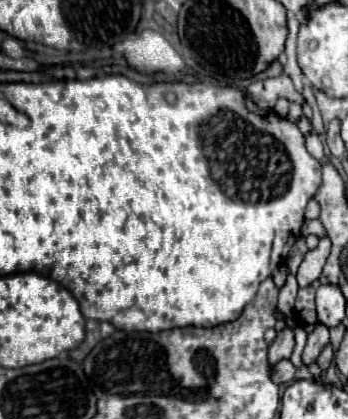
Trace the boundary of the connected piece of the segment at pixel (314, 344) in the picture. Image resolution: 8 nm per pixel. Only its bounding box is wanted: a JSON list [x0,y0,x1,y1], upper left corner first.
[303,323,329,365]

